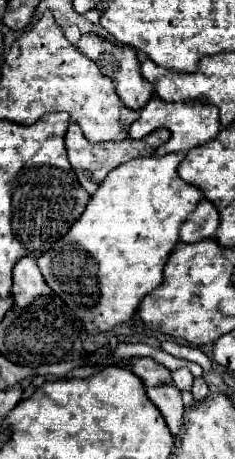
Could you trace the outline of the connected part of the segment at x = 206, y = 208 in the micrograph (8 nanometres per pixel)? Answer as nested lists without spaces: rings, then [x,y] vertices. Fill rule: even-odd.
[[[203,199],[201,205],[191,213],[191,217],[187,217],[179,229],[179,239],[183,243],[195,243],[195,241],[203,241],[215,235],[217,225],[219,225],[219,217],[217,217],[217,209],[213,207],[211,201]]]

